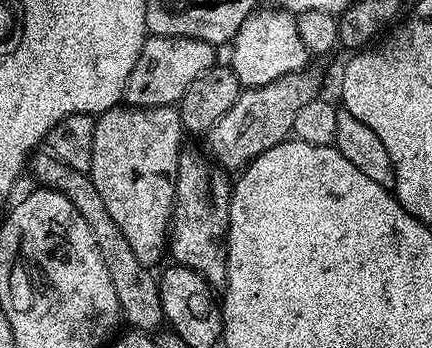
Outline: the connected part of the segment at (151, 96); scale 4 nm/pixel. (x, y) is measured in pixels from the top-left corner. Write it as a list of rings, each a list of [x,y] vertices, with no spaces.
[[[177,35],[145,38],[142,53],[138,53],[138,61],[134,61],[130,77],[126,77],[123,102],[129,107],[171,107],[179,104],[190,81],[194,81],[194,77],[202,77],[206,69],[217,66],[216,51],[211,43]]]

